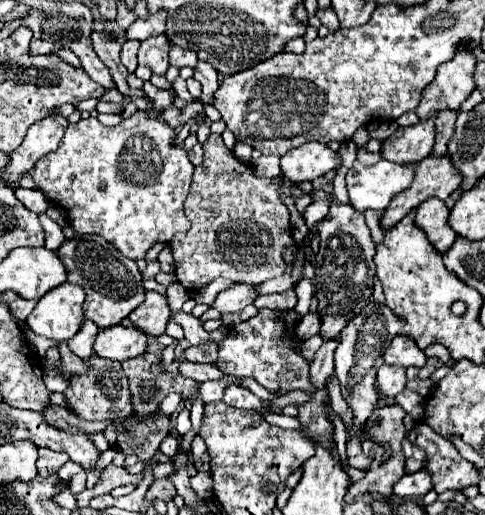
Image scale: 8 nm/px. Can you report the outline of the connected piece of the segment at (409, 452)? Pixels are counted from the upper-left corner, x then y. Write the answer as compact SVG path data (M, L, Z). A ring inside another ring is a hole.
M404 440L402 446L404 446L404 456L406 456L406 474L418 472L424 466L424 460L426 460L424 454L414 444L410 444L408 440Z

